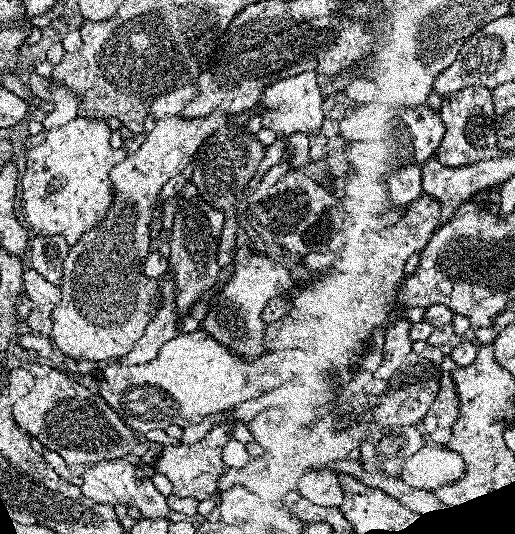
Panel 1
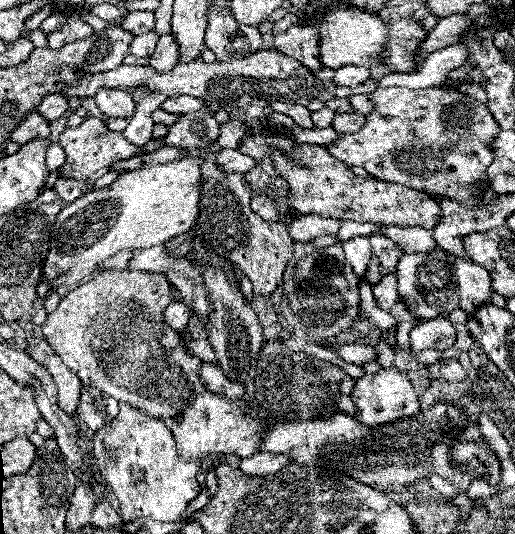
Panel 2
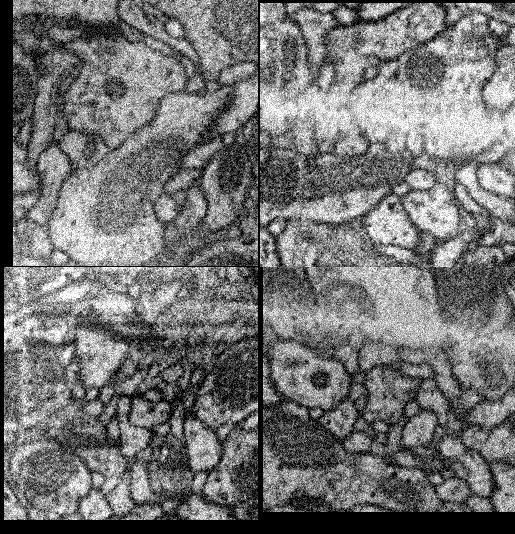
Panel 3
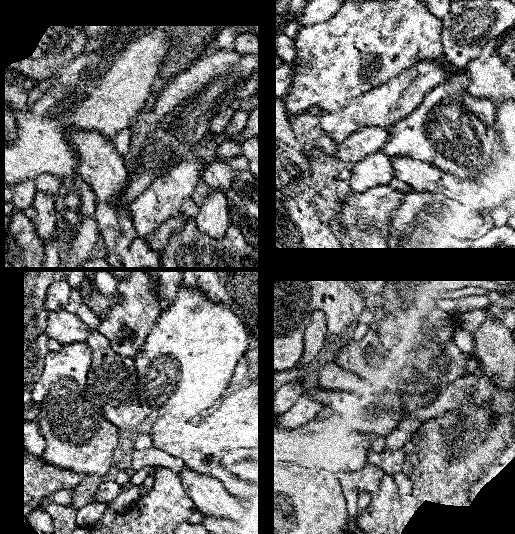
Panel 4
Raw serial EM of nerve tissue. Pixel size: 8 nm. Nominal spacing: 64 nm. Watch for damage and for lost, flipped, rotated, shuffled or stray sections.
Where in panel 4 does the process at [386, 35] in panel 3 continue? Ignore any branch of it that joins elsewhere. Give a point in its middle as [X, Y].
[383, 104]

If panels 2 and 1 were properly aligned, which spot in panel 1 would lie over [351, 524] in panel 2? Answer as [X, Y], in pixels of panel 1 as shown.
[194, 3]

